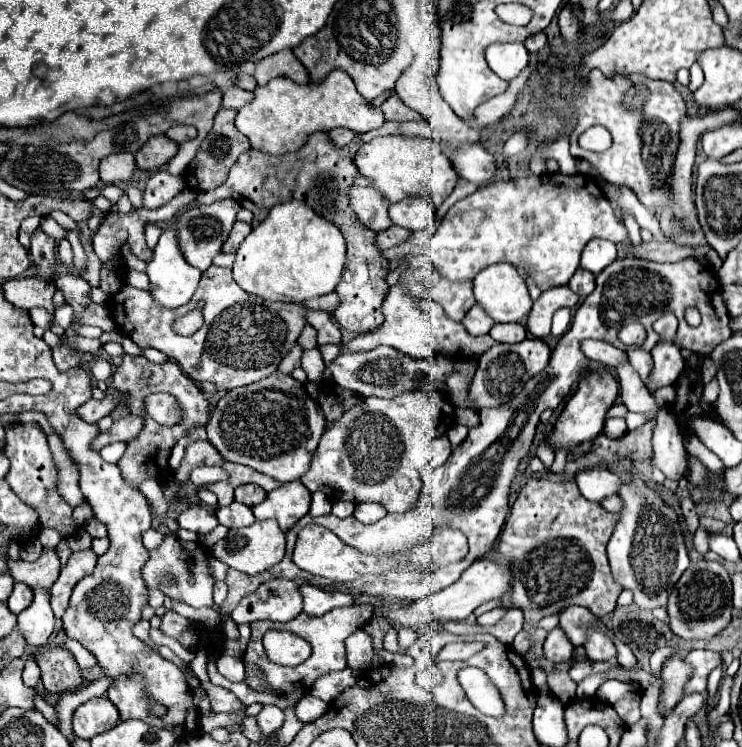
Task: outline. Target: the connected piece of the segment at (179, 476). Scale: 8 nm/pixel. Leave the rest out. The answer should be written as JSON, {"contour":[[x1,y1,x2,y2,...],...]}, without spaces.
{"contour":[[197,440,197,442,189,444,189,446,185,448,185,456,183,456,183,460,181,460,181,466,179,466,179,470,175,472,175,480,177,480,177,482,185,482,187,476,189,476,187,470,191,470,191,468,203,464,205,454,207,454,207,452,213,452,213,450,215,450,215,448,213,448,213,444,211,444,209,440]]}

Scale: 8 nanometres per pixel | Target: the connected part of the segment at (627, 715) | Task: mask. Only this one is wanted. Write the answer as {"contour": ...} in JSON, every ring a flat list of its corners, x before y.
{"contour":[[621,698,613,704,613,708,619,714,619,718,623,720,623,724,627,724,627,726,633,726,641,718,639,698]]}

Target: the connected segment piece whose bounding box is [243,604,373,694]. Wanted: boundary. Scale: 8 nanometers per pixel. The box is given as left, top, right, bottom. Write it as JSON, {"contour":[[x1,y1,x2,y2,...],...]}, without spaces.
{"contour":[[353,604,353,606,349,606,349,608,335,608,335,610,327,612,327,614,321,616,321,618,311,618,311,616,307,616,305,612,301,612,299,616,295,616,295,618,289,622,289,630,291,630,291,632,297,632,299,636,303,636,303,638,311,644,313,652,311,652,309,660,305,660,303,664,293,666,293,668,291,668,291,666,273,664,273,662,269,662,269,660,265,658,265,650,263,650,263,644,261,644,261,622,251,624,251,640,249,640,249,646,247,646,245,656,243,656,243,662,245,662,245,666,247,666,247,676,245,676,245,678,257,680,257,674,253,672,253,666,259,666,259,668,263,670,263,674,265,674,267,684,269,684,273,690,285,694,285,692,289,692,293,686,299,688,299,690,308,690,319,676,323,676,323,674,327,674,327,672,343,670,343,668,347,666,345,638,351,636,355,630,361,628,361,614,363,614,363,610,367,610,367,620,369,620,369,618,371,618,371,610,373,610,373,606,369,606,369,604]]}

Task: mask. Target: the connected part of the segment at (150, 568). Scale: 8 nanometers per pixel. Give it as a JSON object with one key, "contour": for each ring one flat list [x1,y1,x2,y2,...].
{"contour":[[167,534,163,544,149,552,149,560,143,566,143,580,147,588,159,588,167,596,183,600,193,608,213,606,213,578,207,570,209,554,199,542,183,542,173,534]]}

